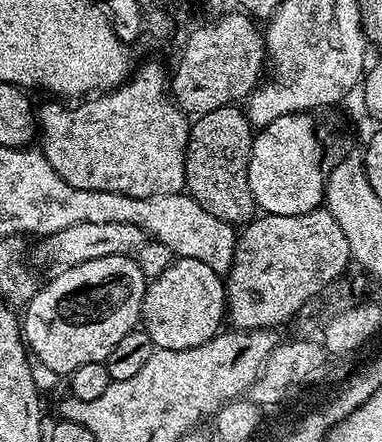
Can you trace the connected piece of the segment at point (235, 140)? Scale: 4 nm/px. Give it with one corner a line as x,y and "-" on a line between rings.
237,104
215,108
215,112
202,114
189,127
189,143
185,157
185,190
198,202
199,207
205,208
212,216
234,228
244,227
252,222
258,213
257,201
249,183
249,161
254,137
254,127
250,126
244,109

